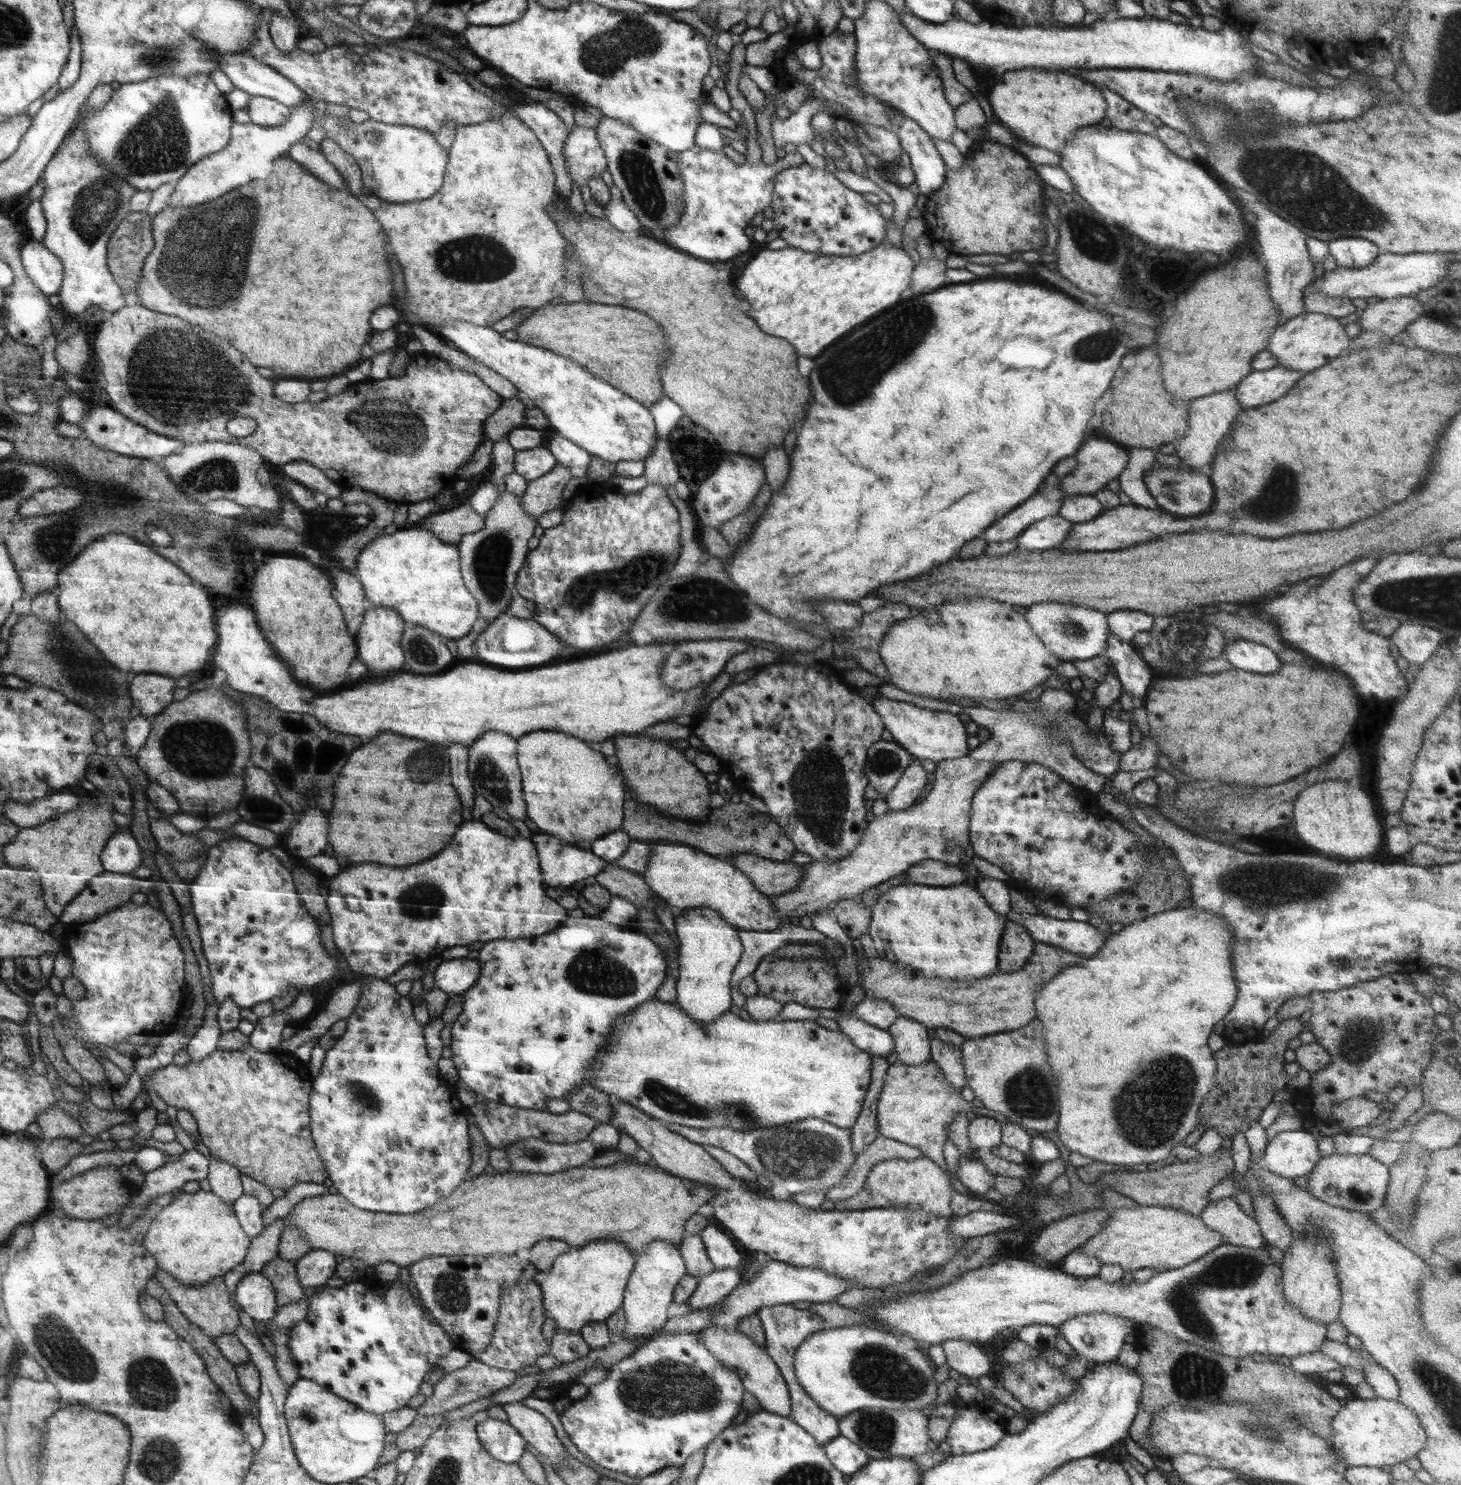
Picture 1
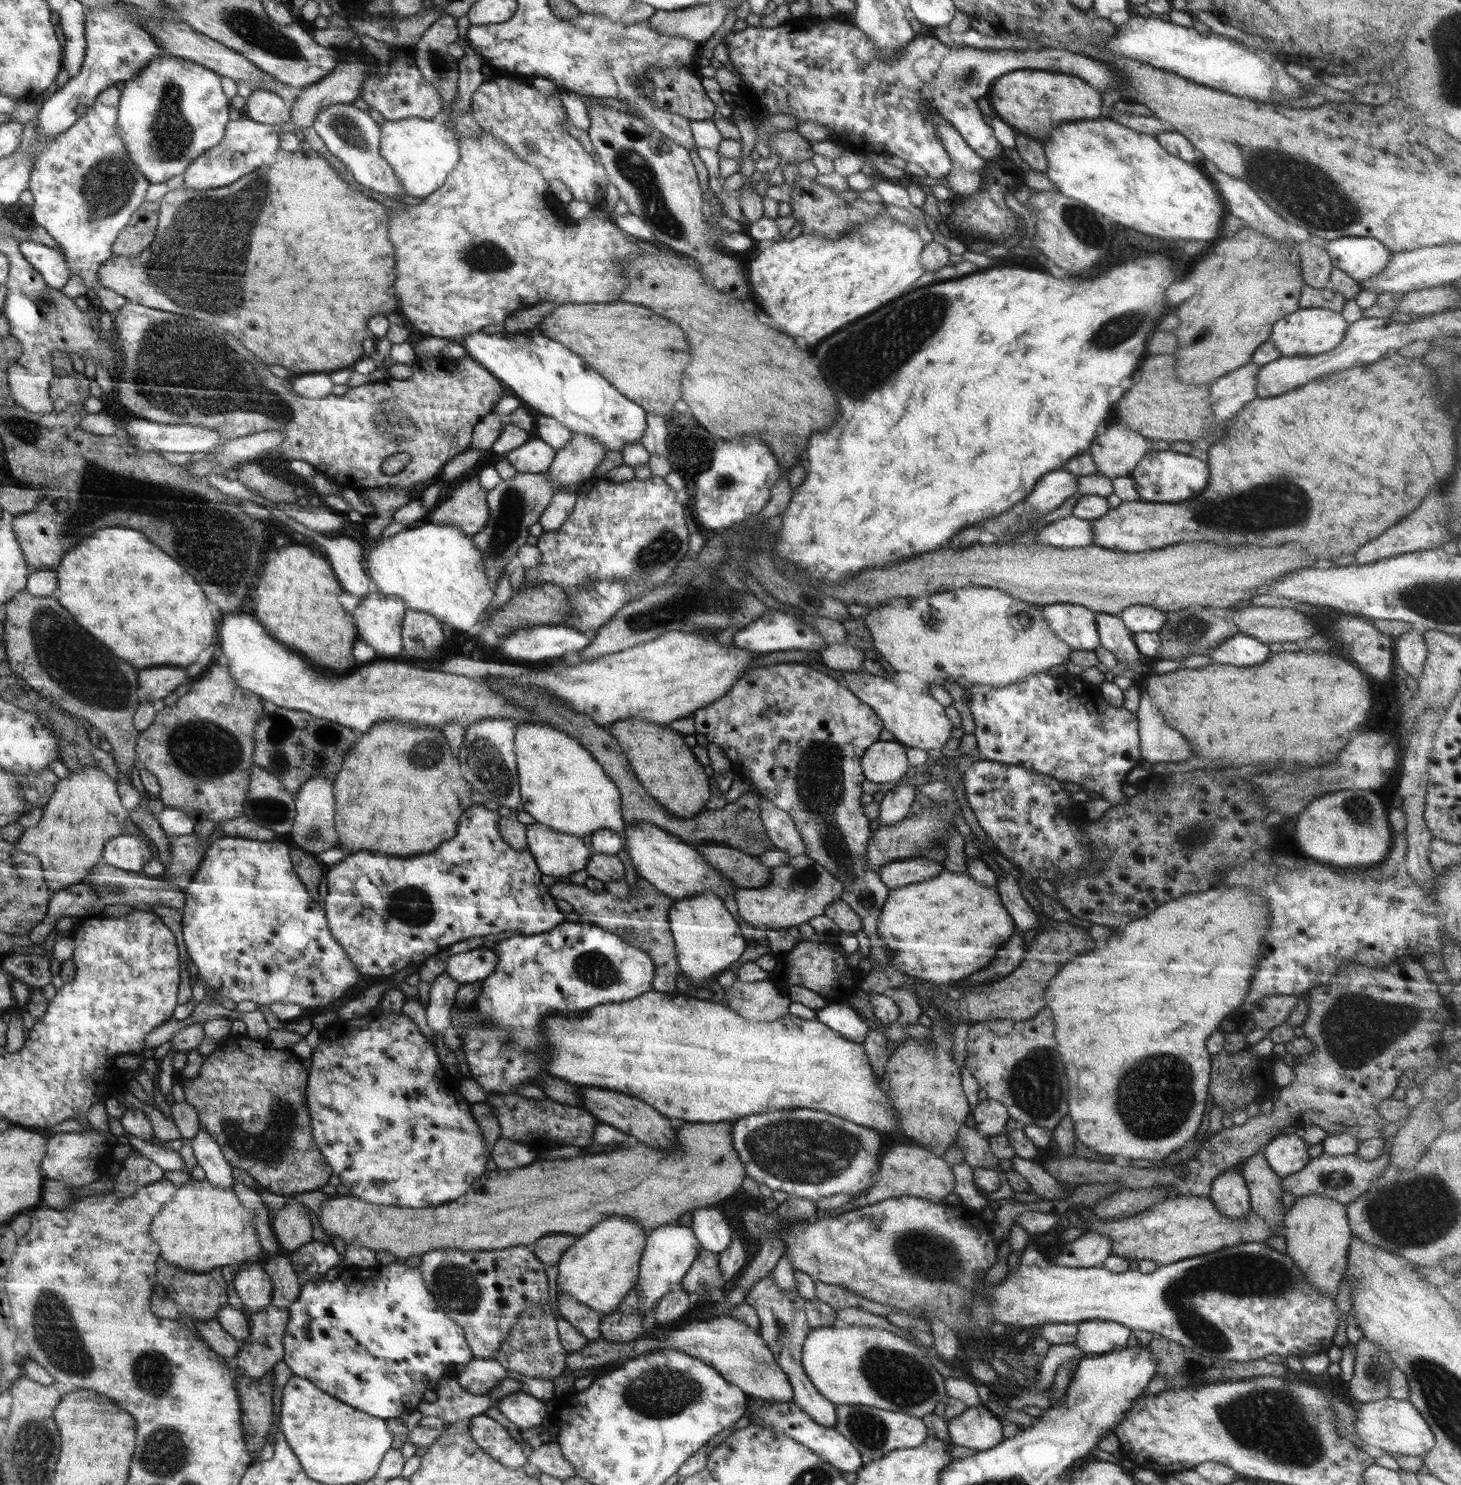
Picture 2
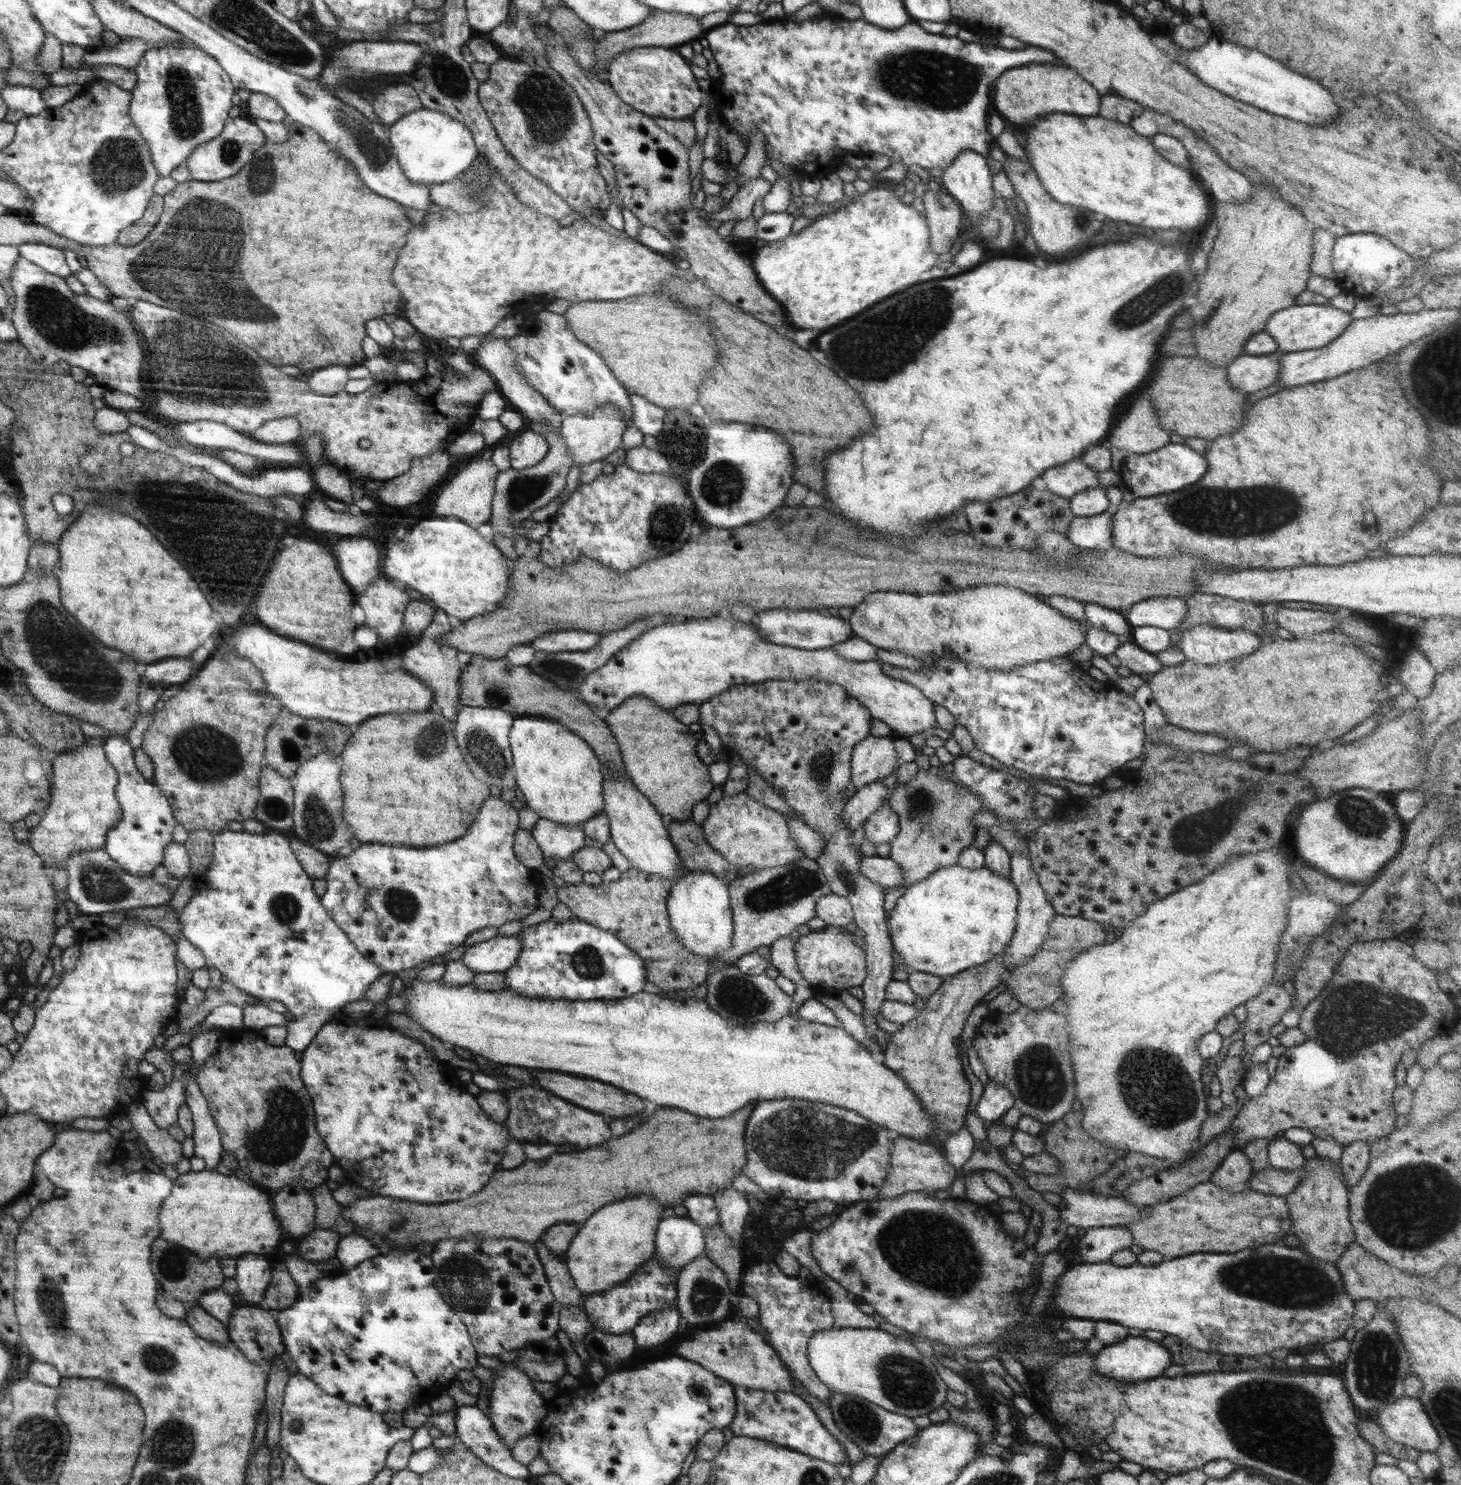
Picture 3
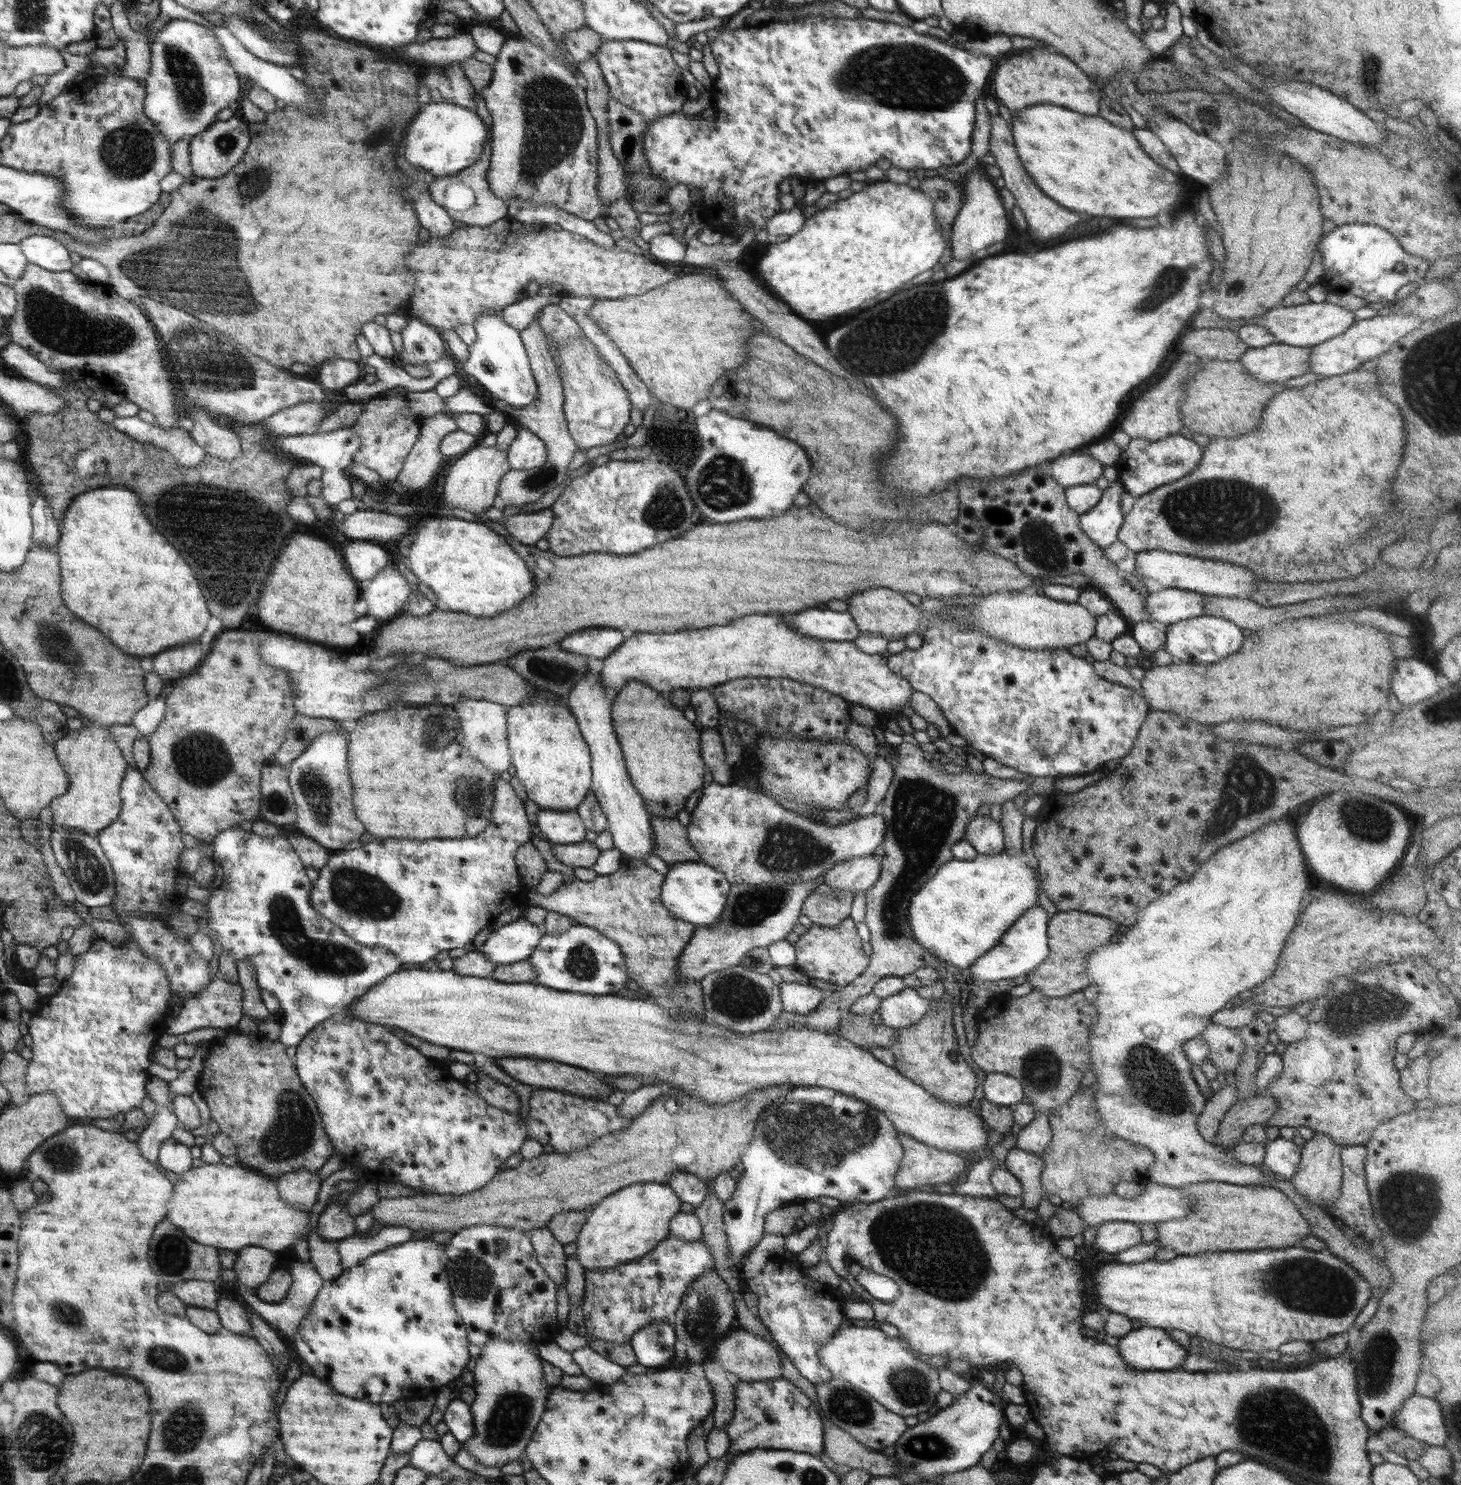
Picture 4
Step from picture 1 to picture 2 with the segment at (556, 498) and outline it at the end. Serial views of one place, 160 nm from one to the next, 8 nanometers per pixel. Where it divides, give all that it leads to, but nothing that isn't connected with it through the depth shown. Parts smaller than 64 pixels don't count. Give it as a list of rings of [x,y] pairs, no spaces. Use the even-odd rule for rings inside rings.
[[[573,434],[570,446],[556,450],[556,458],[548,472],[548,482],[553,484],[555,494],[566,485],[580,485],[593,477],[607,451],[592,436]]]

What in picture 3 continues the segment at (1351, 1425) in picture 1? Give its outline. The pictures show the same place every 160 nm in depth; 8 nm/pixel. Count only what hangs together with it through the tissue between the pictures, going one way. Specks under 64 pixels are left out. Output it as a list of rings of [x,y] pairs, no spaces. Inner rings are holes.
[[[1403,1397],[1382,1407],[1376,1414],[1376,1424],[1384,1436],[1394,1443],[1416,1450],[1435,1452],[1441,1444],[1438,1430],[1430,1415],[1416,1398]]]

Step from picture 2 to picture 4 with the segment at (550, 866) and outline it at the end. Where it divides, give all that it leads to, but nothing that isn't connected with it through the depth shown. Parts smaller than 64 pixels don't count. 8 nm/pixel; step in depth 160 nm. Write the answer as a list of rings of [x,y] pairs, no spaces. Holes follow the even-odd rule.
[[[540,809],[537,826],[546,840],[554,844],[576,844],[586,838],[586,824],[576,811]]]

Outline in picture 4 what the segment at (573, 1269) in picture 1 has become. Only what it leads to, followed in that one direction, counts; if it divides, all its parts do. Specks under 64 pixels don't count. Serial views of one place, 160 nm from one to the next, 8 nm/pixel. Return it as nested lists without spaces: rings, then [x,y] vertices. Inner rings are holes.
[[[640,1183],[621,1188],[587,1211],[586,1222],[575,1240],[574,1256],[586,1272],[612,1268],[648,1255],[670,1235],[670,1221],[680,1212],[682,1203],[668,1183]]]

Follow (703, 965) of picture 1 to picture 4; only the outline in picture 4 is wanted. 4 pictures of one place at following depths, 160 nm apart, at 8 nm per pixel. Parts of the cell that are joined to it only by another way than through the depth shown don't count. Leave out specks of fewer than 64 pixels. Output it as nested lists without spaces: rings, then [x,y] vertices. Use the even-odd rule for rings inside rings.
[[[682,861],[669,865],[661,888],[661,902],[676,918],[695,928],[714,927],[726,908],[731,886],[722,872],[702,861]]]

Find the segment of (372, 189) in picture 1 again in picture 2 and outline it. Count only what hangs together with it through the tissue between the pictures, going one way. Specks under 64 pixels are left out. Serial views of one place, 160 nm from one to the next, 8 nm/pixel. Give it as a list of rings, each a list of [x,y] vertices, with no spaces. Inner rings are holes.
[[[410,117],[404,120],[379,122],[381,126],[382,156],[391,164],[403,184],[406,200],[419,201],[432,195],[459,163],[461,148],[459,135],[438,118]]]

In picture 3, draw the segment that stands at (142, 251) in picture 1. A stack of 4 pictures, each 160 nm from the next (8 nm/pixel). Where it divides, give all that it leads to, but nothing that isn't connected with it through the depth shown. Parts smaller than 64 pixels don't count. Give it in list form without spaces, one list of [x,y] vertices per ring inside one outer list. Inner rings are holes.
[[[155,194],[153,199],[150,200],[147,209],[144,211],[142,218],[134,224],[127,226],[124,231],[121,231],[116,243],[133,247],[135,244],[142,242],[154,230],[156,224],[158,224],[163,210],[163,197]]]

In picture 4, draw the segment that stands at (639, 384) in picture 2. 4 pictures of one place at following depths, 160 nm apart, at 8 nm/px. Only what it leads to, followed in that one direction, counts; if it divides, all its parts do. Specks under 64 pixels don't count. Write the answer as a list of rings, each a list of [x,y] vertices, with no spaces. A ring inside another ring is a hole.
[[[708,273],[687,274],[638,296],[629,296],[618,300],[597,299],[595,306],[587,313],[598,323],[598,326],[601,326],[601,329],[604,329],[613,338],[622,354],[630,360],[632,368],[640,374],[640,378],[644,380],[644,384],[648,386],[648,390],[652,392],[654,399],[659,403],[672,404],[672,406],[685,411],[691,411],[692,406],[696,406],[700,400],[706,400],[708,390],[712,388],[712,384],[716,384],[720,380],[724,370],[740,368],[748,360],[748,338],[752,334],[756,334],[756,326],[752,326],[752,322],[750,322],[752,316],[746,310],[742,310],[742,304],[738,300],[734,300],[724,286],[720,286],[718,277]]]

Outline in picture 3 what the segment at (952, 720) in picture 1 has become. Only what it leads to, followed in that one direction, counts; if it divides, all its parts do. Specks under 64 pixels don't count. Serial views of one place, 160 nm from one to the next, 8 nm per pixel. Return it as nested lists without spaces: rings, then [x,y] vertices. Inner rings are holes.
[[[716,615],[707,619],[688,618],[683,624],[662,623],[649,628],[621,648],[604,666],[589,672],[584,678],[584,683],[576,691],[582,694],[586,704],[604,706],[610,710],[624,703],[626,699],[642,695],[650,697],[650,700],[670,711],[684,703],[700,705],[710,697],[737,685],[762,683],[768,680],[816,679],[841,686],[852,698],[863,704],[873,718],[886,722],[893,736],[908,739],[916,733],[931,735],[931,729],[937,727],[932,710],[933,702],[913,684],[886,676],[882,672],[881,665],[879,660],[858,662],[842,658],[832,647],[808,650],[779,645],[763,637],[757,628],[754,628],[754,622],[726,620]]]

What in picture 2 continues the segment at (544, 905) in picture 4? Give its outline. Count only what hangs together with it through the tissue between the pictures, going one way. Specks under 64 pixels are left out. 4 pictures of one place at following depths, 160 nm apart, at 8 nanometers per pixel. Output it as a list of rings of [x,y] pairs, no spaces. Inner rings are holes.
[[[644,877],[636,880],[636,888],[630,890],[626,898],[616,898],[608,890],[604,892],[592,892],[584,885],[574,886],[561,881],[550,881],[550,893],[558,900],[564,900],[573,907],[574,913],[584,916],[582,922],[589,922],[592,925],[600,925],[610,932],[617,933],[630,945],[645,950],[653,958],[656,964],[656,975],[654,975],[653,989],[655,991],[674,994],[677,992],[676,978],[682,975],[679,967],[677,952],[673,934],[669,929],[668,912],[675,902],[658,888],[654,888]]]

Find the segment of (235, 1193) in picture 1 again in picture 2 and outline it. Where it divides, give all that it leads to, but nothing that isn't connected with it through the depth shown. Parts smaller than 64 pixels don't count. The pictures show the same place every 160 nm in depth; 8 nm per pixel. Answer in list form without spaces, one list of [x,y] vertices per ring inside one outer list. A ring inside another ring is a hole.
[[[204,1128],[195,1134],[188,1142],[193,1148],[193,1155],[200,1165],[206,1179],[222,1188],[233,1188],[233,1166],[224,1158],[218,1141]]]

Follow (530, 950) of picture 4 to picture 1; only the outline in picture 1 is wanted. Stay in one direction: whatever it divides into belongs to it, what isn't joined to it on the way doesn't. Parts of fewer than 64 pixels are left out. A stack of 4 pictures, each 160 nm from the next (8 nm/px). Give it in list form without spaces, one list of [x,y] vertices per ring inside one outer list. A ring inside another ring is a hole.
[[[466,957],[458,960],[441,960],[433,972],[434,988],[440,988],[450,996],[462,995],[478,983],[481,971],[481,962],[476,959],[470,960]]]

